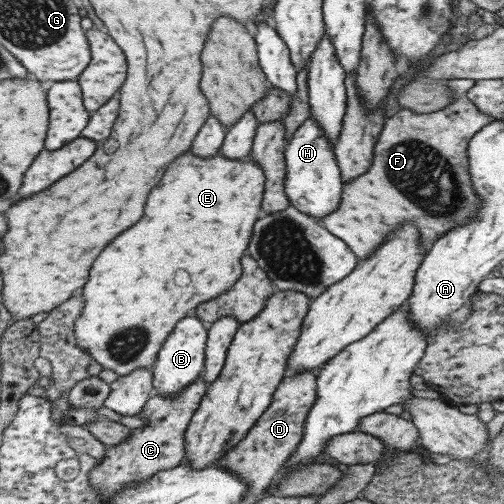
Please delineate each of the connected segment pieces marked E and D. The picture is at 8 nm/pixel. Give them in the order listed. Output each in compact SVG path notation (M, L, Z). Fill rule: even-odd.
M217 150L211 158L199 160L191 152L173 160L161 182L153 186L143 206L143 216L117 234L93 260L89 280L83 286L84 308L74 321L74 340L101 368L123 376L137 370L150 369L161 344L175 324L193 308L209 302L229 290L241 274L240 258L247 248L253 223L261 212L263 170L250 160L227 160ZM175 272L185 272L187 282L177 284Z
M299 372L284 376L273 392L272 400L265 412L257 418L247 434L235 444L228 454L214 466L225 467L247 483L247 494L259 494L277 476L284 463L290 458L303 436L303 423L316 398L316 373Z

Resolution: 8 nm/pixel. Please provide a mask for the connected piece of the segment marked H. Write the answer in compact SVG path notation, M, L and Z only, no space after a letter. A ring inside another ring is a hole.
M311 118L305 120L291 136L284 150L285 180L283 190L289 204L313 220L319 220L337 210L339 206L342 182L339 168L335 164L333 142L323 136L323 130L317 127Z

